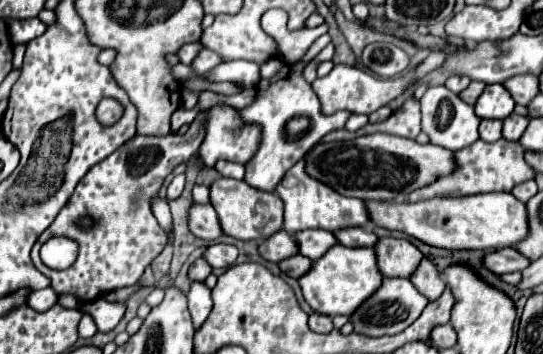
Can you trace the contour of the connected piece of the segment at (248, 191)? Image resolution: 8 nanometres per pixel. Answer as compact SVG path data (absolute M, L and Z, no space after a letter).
M220 178L210 186L210 202L220 216L220 226L224 234L238 240L266 240L282 228L284 202L276 198L274 192L264 192L248 186L244 180Z

